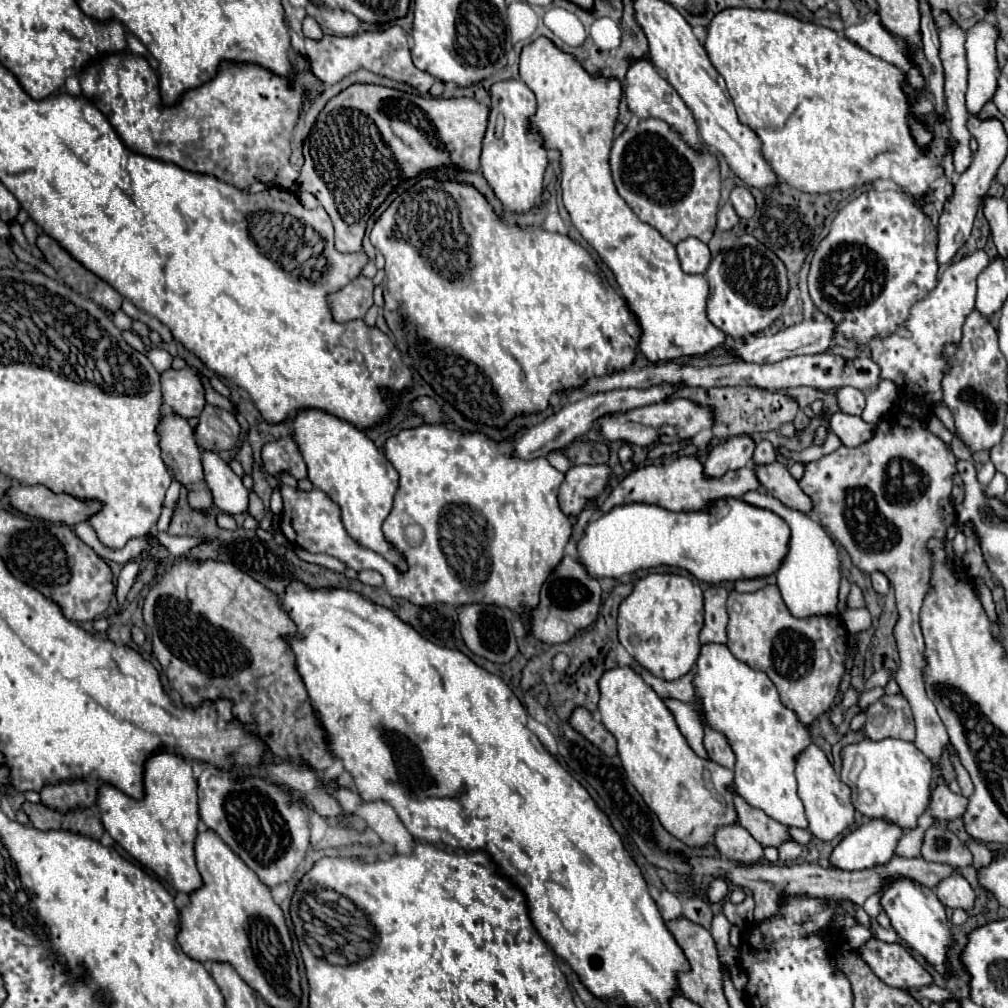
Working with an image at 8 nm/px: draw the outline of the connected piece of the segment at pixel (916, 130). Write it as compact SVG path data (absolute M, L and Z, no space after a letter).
M911 119L911 129L913 129L913 137L915 137L917 145L921 149L925 149L929 145L929 141L933 139L933 133L925 125L921 125L917 119Z

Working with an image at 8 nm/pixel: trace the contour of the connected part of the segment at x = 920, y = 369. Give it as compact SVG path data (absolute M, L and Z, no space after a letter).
M975 251L973 255L951 263L941 275L937 287L925 299L917 301L911 307L909 319L901 325L903 329L907 329L907 335L891 333L869 343L871 359L881 367L881 379L891 379L901 391L917 395L921 405L927 403L925 395L929 395L929 409L935 409L937 403L943 403L941 381L951 369L943 351L949 343L959 345L963 323L975 309L975 279L987 265L989 255L985 251Z

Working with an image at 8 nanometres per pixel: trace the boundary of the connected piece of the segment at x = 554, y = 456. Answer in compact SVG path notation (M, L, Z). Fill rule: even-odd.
M553 451L553 453L549 453L549 457L547 457L547 461L557 469L557 471L561 471L561 473L567 473L569 469L571 469L571 461L563 455L563 453L557 453L557 451Z

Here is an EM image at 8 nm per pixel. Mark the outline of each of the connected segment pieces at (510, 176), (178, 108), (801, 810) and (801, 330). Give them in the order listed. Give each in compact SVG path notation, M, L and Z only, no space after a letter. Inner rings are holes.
M501 81L491 87L491 97L499 99L499 107L493 107L489 115L481 153L481 173L505 211L527 213L541 201L545 187L543 175L549 165L543 135L531 127L531 115L535 115L537 109L535 95L523 81ZM499 117L503 119L501 125Z
M117 53L117 55L107 55L99 61L93 61L85 73L81 73L79 81L81 81L81 91L83 95L97 105L97 109L109 119L109 123L115 127L115 131L119 133L119 137L125 141L125 145L135 151L135 153L141 153L141 155L147 155L147 157L153 157L153 159L159 159L159 161L169 161L169 163L175 163L179 165L181 169L185 171L193 171L193 173L201 173L201 175L213 175L217 177L219 181L225 181L225 183L231 183L231 185L237 185L239 189L247 189L253 181L271 181L275 179L275 173L281 165L285 165L289 161L289 155L291 155L291 149L289 149L289 137L291 137L291 131L295 127L295 119L303 107L303 89L301 85L309 85L313 81L313 73L309 71L309 65L305 63L305 71L303 73L297 73L297 65L295 65L295 75L293 75L293 83L289 79L283 79L279 75L273 75L269 73L267 69L259 67L259 65L249 65L249 63L223 63L219 73L215 75L215 79L211 79L209 83L197 87L197 89L191 89L187 91L183 97L181 97L181 103L175 105L175 107L165 107L161 105L161 97L159 97L159 85L157 85L157 75L153 73L153 69L149 67L149 63L141 57L135 57L133 53Z
M703 645L695 673L697 697L703 699L705 721L721 731L735 751L735 785L737 793L751 805L765 811L771 819L807 829L805 807L797 795L795 763L797 757L813 743L813 733L803 725L797 713L785 707L773 681L747 663L735 659L725 645Z
M831 317L825 319L809 319L809 321L801 321L793 327L787 327L775 335L755 335L751 341L747 341L745 345L737 347L733 353L739 355L743 361L751 361L751 363L773 363L773 361L781 361L787 357L797 357L797 355L815 355L815 353L823 353L829 349L829 345L833 343L833 333L837 331L837 325Z

